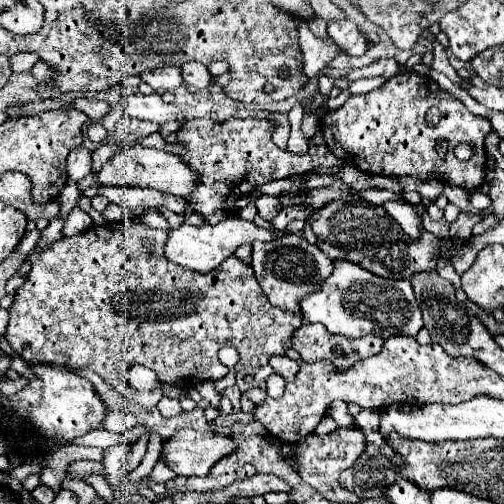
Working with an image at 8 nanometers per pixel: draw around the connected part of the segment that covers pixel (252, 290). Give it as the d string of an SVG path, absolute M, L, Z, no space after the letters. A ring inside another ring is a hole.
M123 220L119 222L119 226L103 224L93 226L77 236L63 236L51 248L33 254L29 260L33 266L29 278L15 292L15 302L9 308L11 318L5 338L11 342L11 348L25 362L59 364L73 370L91 368L107 382L111 382L117 390L133 394L131 400L135 404L147 408L157 406L163 390L131 388L129 370L135 364L151 368L161 384L193 388L203 380L219 380L229 372L217 358L219 348L225 344L231 344L239 350L241 360L235 366L237 372L245 366L265 366L271 356L281 356L285 354L285 348L291 348L291 336L303 324L303 318L295 312L271 306L271 302L259 288L249 264L233 256L227 258L221 268L215 268L209 274L197 274L187 268L175 266L165 258L165 240L165 230L155 230L135 220ZM145 240L155 244L155 254L149 254L143 248Z

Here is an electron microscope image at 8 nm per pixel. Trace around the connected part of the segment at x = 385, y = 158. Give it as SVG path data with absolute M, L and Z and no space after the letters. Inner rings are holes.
M399 72L381 88L351 96L341 108L329 110L321 118L321 132L327 148L343 162L369 174L381 176L415 176L419 180L443 180L467 192L477 190L485 176L485 136L491 132L489 120L475 116L453 94L441 90L431 76L417 72ZM437 106L441 120L437 126L425 120L429 108ZM439 142L447 144L447 154L439 156ZM459 142L475 142L475 154L469 164L461 164L453 150Z

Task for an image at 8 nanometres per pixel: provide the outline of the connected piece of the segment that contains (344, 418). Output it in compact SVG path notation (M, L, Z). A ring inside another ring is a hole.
M333 402L327 410L327 414L339 424L339 426L353 426L353 416L347 414L347 404L345 402Z

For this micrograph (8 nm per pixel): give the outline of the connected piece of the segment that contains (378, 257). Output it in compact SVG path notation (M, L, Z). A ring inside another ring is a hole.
M357 196L347 198L347 200L337 200L321 210L313 212L309 216L311 230L319 238L321 250L333 260L345 258L351 260L353 264L373 272L375 276L381 278L411 278L417 272L427 272L435 270L437 258L435 258L435 242L419 238L417 244L415 240L409 240L403 230L399 230L399 224L383 210L383 206L375 206L369 202L359 200Z

